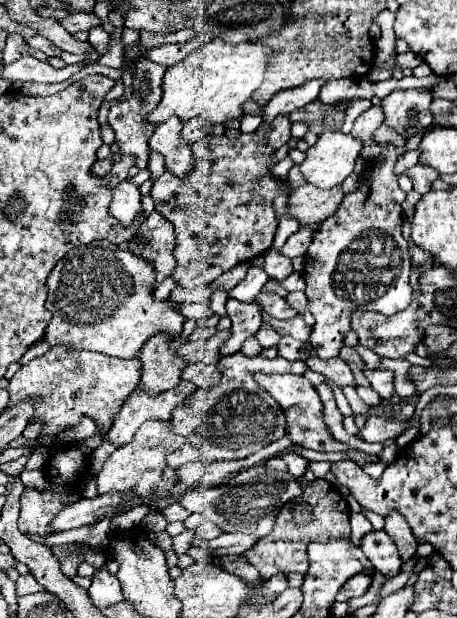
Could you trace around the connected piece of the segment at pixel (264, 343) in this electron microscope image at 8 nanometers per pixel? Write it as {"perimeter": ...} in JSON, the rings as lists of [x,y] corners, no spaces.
{"perimeter":[[[261,325],[261,329],[257,331],[257,341],[259,341],[259,345],[263,347],[263,349],[267,349],[267,347],[273,347],[273,345],[277,345],[277,341],[279,341],[279,337],[277,337],[277,333],[275,333],[275,329],[271,327],[271,325]]]}

